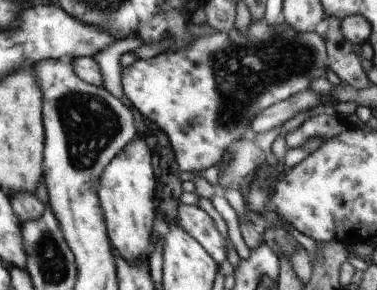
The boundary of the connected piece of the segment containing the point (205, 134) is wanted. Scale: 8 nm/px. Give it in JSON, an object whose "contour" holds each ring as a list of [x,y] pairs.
{"contour":[[[260,18],[258,22],[252,21],[244,33],[232,28],[228,32],[200,35],[196,42],[182,50],[164,51],[146,60],[138,59],[121,70],[121,83],[132,106],[166,134],[180,170],[192,172],[200,192],[210,199],[217,189],[201,176],[200,168],[218,166],[234,140],[251,135],[252,120],[262,110],[309,89],[312,80],[326,77],[327,69],[325,40],[316,31],[296,32],[286,22],[272,28],[266,24],[266,18]]]}

